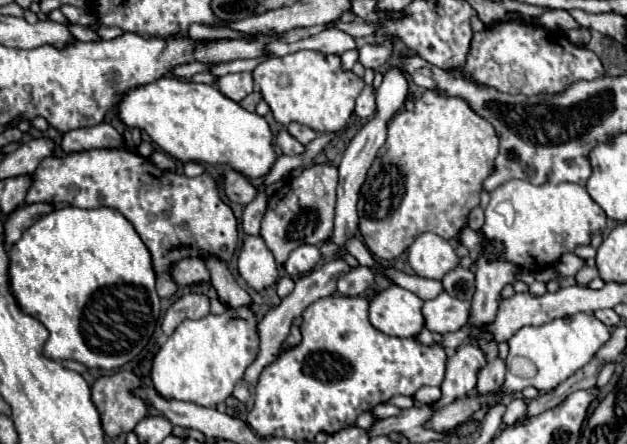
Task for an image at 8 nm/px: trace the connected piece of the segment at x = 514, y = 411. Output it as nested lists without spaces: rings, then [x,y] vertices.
[[[513,400],[513,402],[507,406],[505,414],[503,414],[503,424],[505,424],[505,426],[511,426],[519,416],[523,416],[523,412],[525,412],[525,402],[523,402],[523,400]]]

